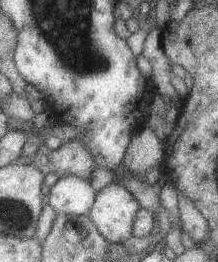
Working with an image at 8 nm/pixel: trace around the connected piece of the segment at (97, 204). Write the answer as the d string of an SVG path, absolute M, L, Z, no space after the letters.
M115 180L97 192L89 217L109 243L121 244L133 239L133 222L140 207L134 195Z

